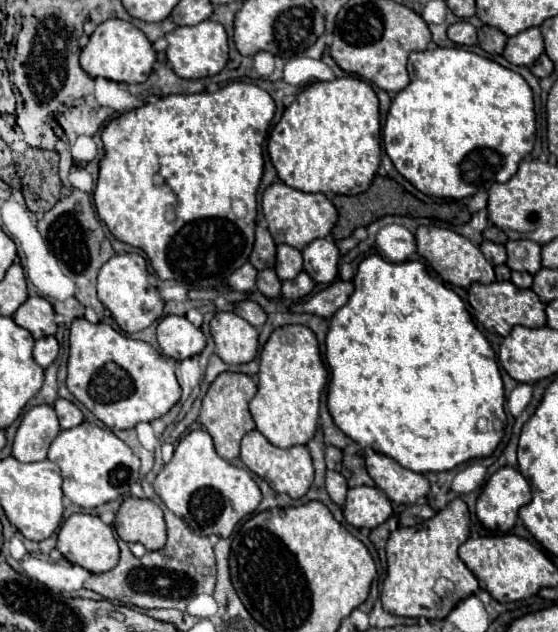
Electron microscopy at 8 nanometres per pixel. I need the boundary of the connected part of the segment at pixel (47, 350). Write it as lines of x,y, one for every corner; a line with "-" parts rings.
45,336
45,338
35,340
33,358
41,368
47,368
57,358
57,352
59,352
59,344
57,344
55,336

